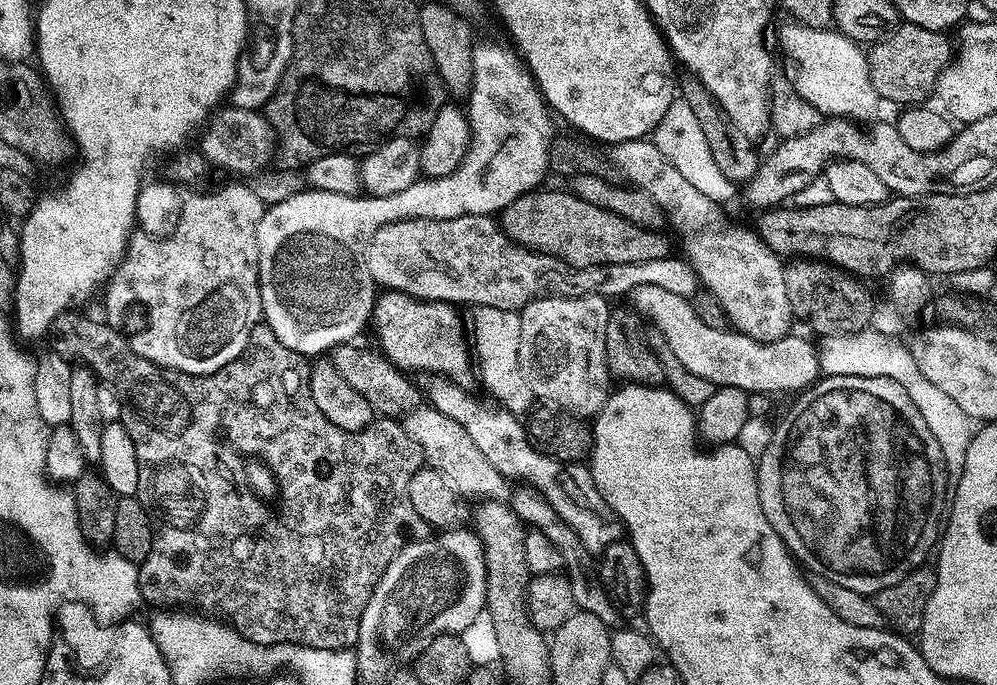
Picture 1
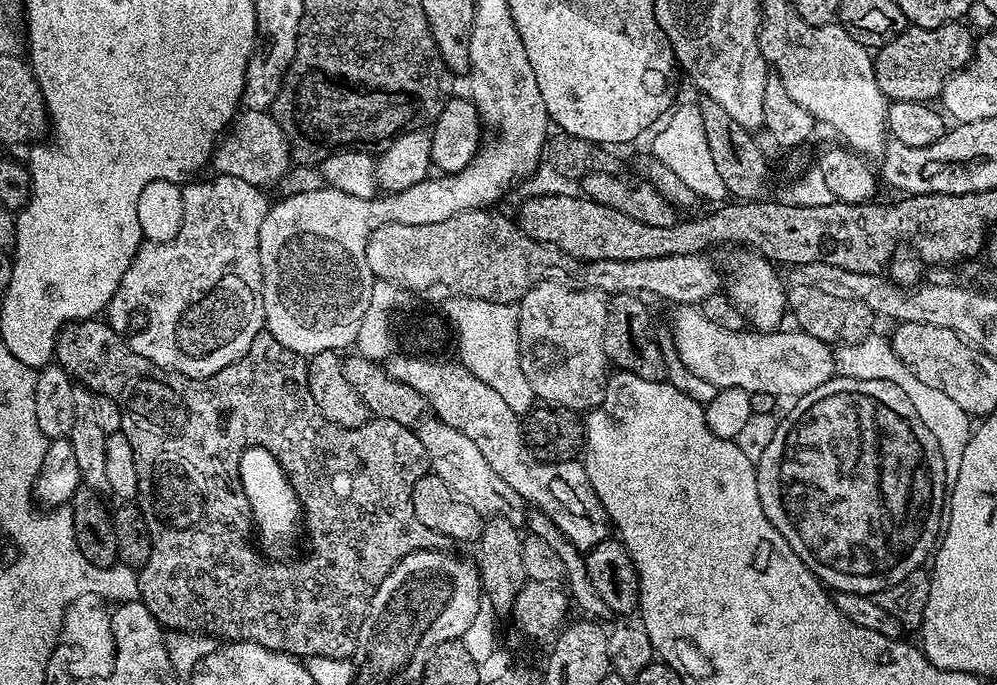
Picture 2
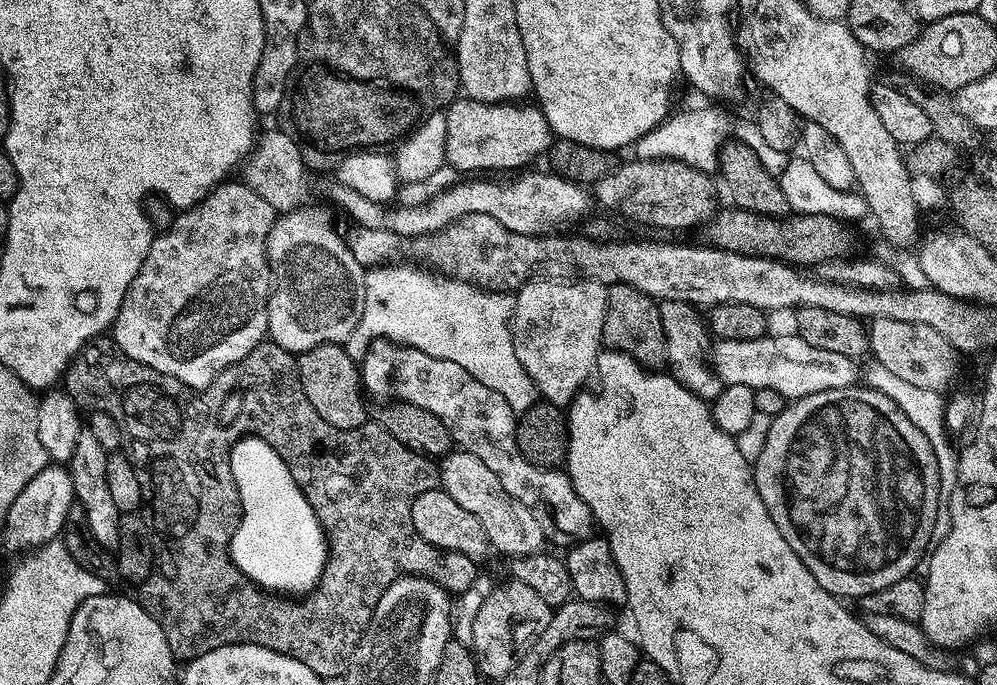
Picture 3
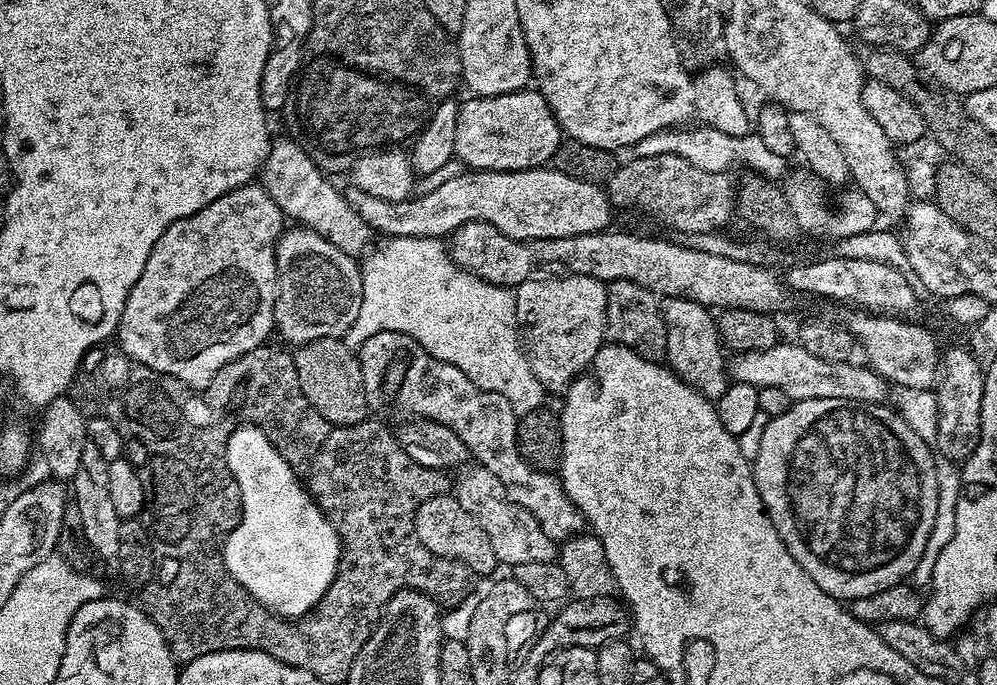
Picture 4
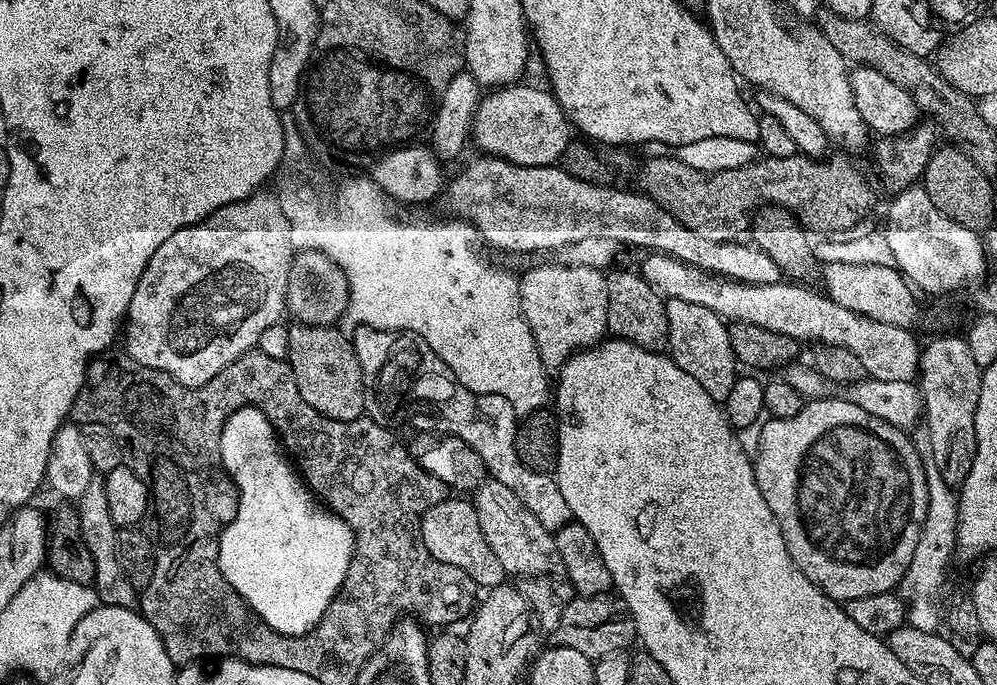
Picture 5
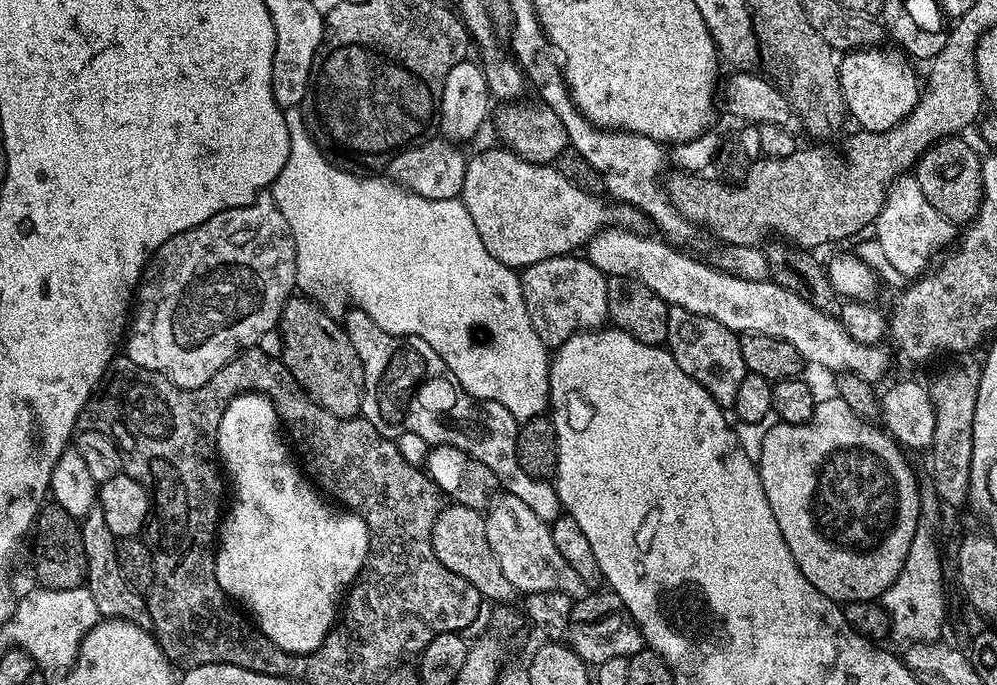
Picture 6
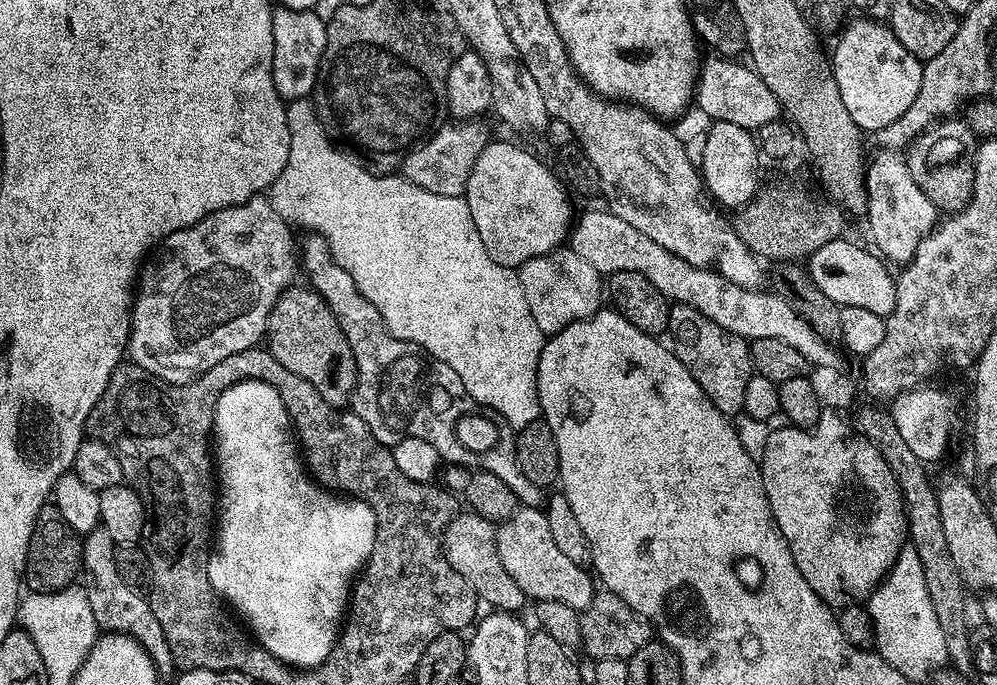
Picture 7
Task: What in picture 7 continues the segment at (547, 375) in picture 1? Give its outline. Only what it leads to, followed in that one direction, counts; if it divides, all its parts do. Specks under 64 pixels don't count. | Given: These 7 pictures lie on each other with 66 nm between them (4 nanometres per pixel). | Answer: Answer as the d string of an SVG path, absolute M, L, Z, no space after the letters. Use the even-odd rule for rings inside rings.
M564 246L540 257L530 258L518 268L522 282L522 294L530 302L530 314L538 322L538 330L551 334L562 330L570 322L581 320L599 312L606 288L602 283L602 274L590 266L590 262L578 258L571 247Z

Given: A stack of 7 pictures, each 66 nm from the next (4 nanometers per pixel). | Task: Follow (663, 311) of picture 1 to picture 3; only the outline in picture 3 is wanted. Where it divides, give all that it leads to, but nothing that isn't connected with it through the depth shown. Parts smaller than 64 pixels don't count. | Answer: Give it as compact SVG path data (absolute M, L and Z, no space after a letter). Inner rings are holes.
M765 334L757 340L717 339L712 348L710 365L725 385L742 383L752 389L770 387L778 390L789 401L801 400L822 390L851 388L857 383L856 364L853 357L834 354L818 346L810 346L799 334L772 336Z

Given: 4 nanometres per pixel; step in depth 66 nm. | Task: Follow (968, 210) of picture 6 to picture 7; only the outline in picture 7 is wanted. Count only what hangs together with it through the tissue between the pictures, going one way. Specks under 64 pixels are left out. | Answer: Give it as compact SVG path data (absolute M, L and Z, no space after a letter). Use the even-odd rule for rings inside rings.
M945 118L925 129L906 149L908 169L914 182L918 182L918 190L922 190L922 194L926 194L926 198L930 198L930 202L941 213L960 212L970 202L974 188L972 160L960 155L964 152L964 144L973 143L973 140L970 126L966 126L964 119ZM931 144L936 145L928 156Z

